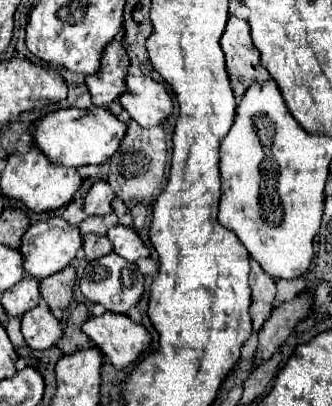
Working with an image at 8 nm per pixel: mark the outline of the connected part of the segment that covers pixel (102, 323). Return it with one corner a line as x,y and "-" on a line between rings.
105,312
101,316
91,316
83,324
83,332
105,356
109,356
117,370
131,366
135,360
151,352
151,334
127,314

